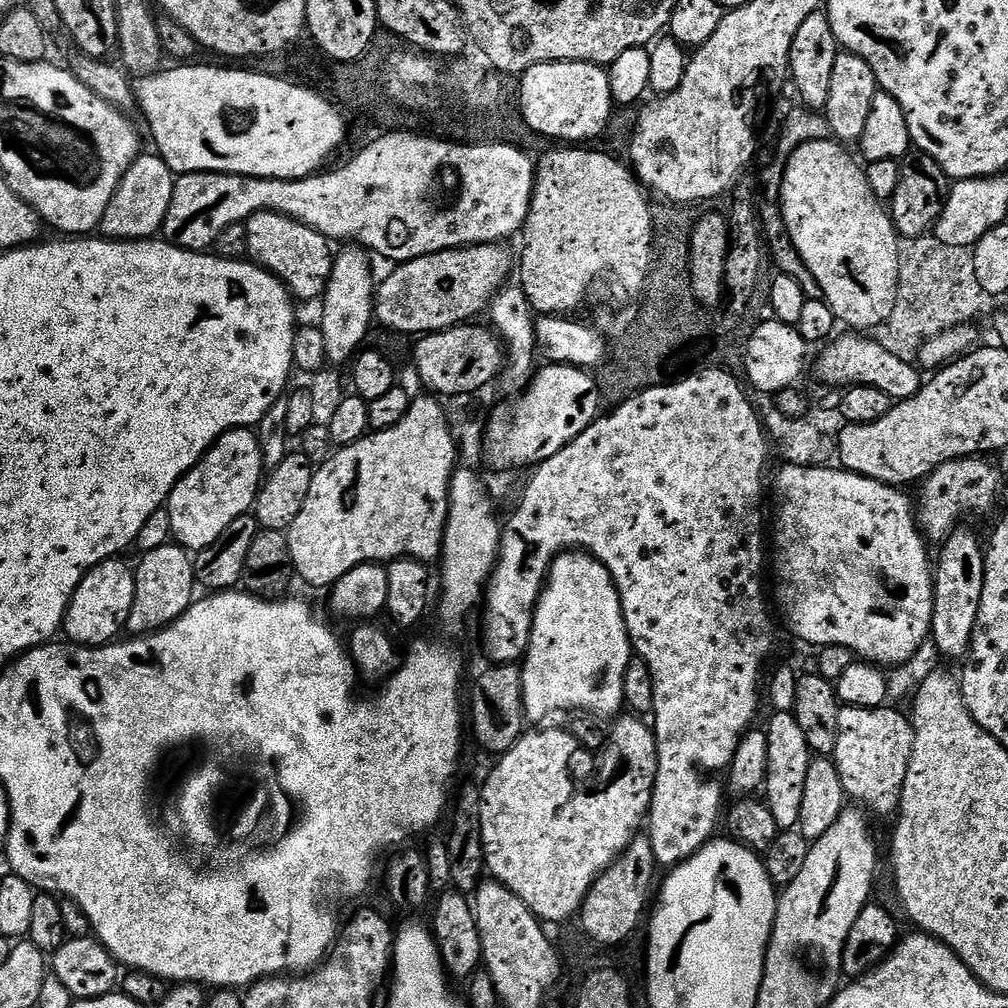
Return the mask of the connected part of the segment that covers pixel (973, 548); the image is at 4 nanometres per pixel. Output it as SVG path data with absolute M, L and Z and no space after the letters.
M958 526L950 533L947 540L939 545L940 557L935 557L934 560L934 579L932 585L934 586L934 614L932 615L932 630L930 633L931 643L936 643L936 648L948 660L963 661L967 657L968 650L972 646L972 635L974 634L974 622L978 618L978 606L982 602L982 582L984 581L984 554L986 551L985 545L980 544L980 540L971 532L970 529L964 528L965 526Z

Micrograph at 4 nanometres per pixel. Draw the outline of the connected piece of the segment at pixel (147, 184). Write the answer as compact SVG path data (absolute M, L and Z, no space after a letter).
M151 155L137 156L130 170L126 170L118 190L114 190L114 198L110 198L110 206L106 206L106 214L102 214L98 229L101 237L109 240L150 240L163 229L166 210L170 210L170 198L174 198L177 177L162 157Z

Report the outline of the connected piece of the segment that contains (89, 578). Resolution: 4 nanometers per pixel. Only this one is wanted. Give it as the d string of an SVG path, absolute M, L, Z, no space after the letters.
M123 559L104 560L94 566L82 578L78 590L74 590L70 606L64 615L63 635L71 643L82 644L86 648L99 648L101 644L111 644L128 627L130 610L134 606L136 573L123 564Z

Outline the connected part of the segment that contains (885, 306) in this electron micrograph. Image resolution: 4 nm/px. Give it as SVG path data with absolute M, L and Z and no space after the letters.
M831 139L806 142L793 150L781 184L781 214L802 262L822 288L823 300L830 306L837 321L841 325L849 324L852 330L879 329L888 323L891 311L894 310L899 290L902 240L885 205L874 194L874 190L870 190L865 165L844 148L847 147L843 143Z

